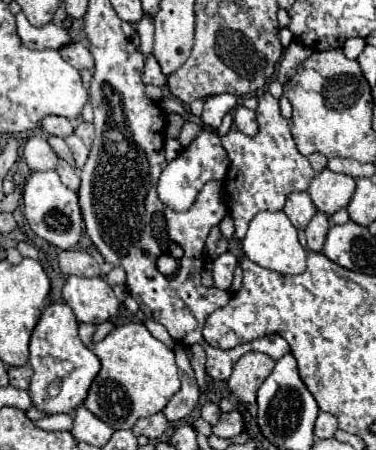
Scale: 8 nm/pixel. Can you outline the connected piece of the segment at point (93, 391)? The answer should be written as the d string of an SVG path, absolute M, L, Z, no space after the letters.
M141 322L117 326L91 350L101 360L101 372L93 380L83 406L115 430L131 430L139 418L161 412L181 386L173 350L159 342Z

